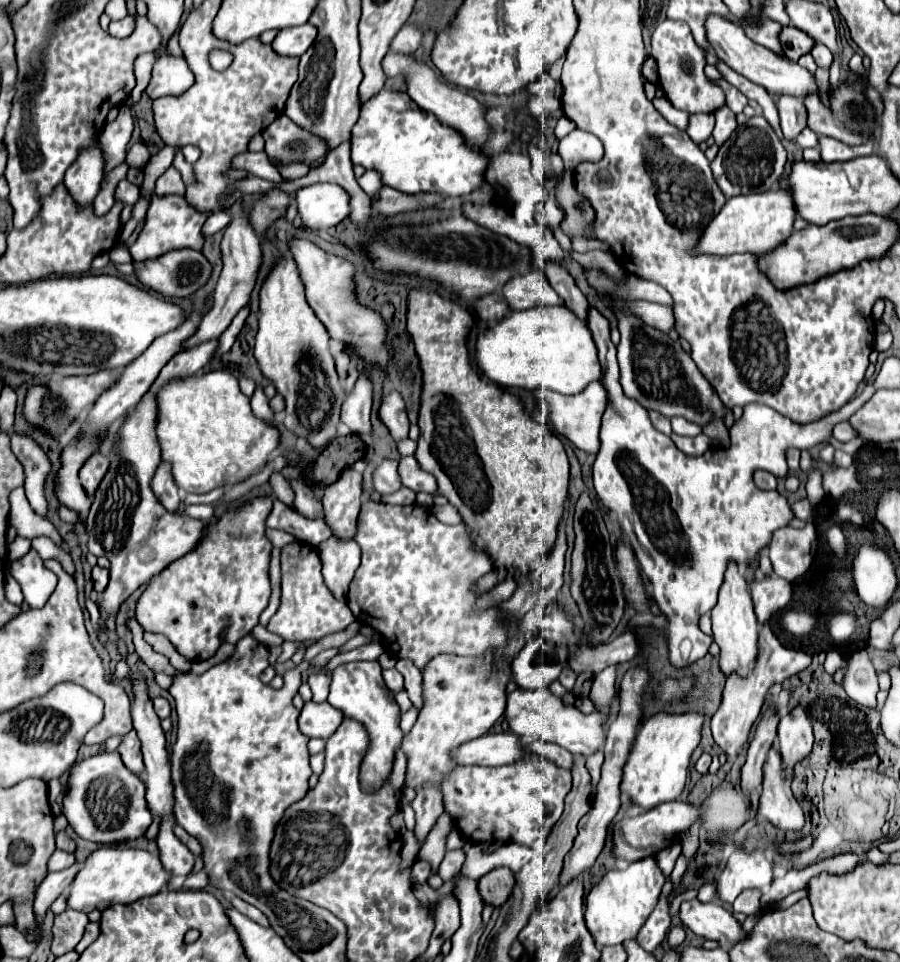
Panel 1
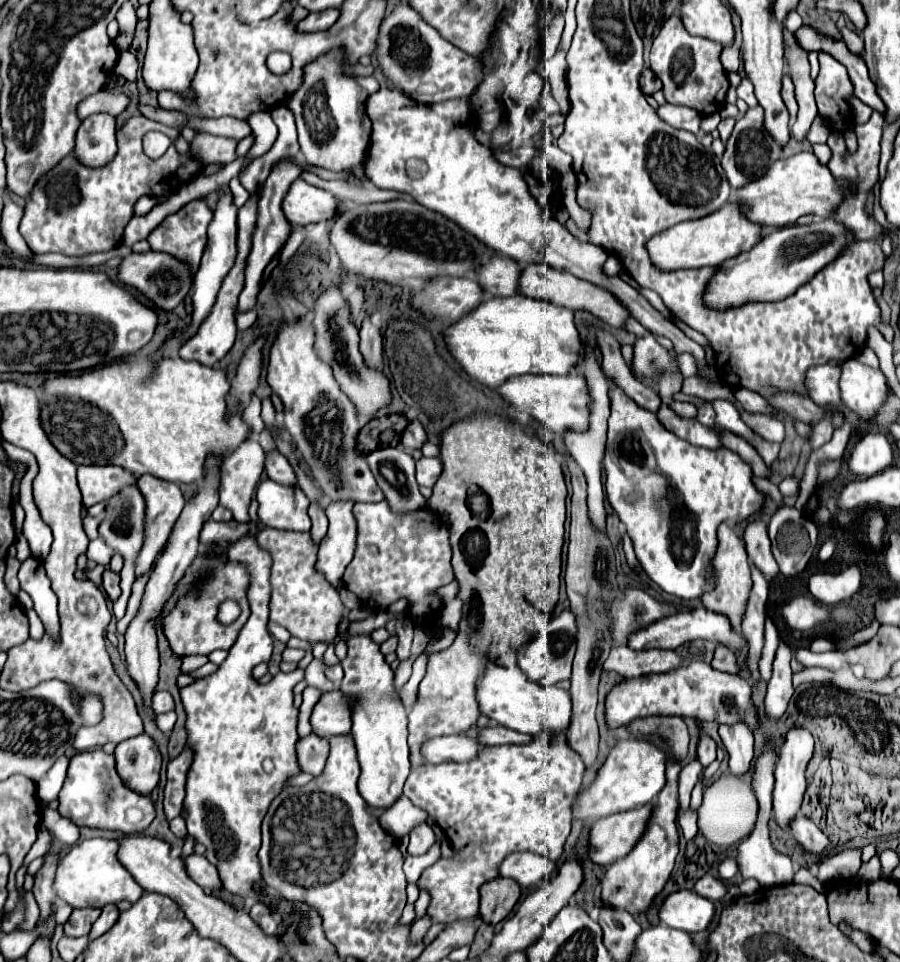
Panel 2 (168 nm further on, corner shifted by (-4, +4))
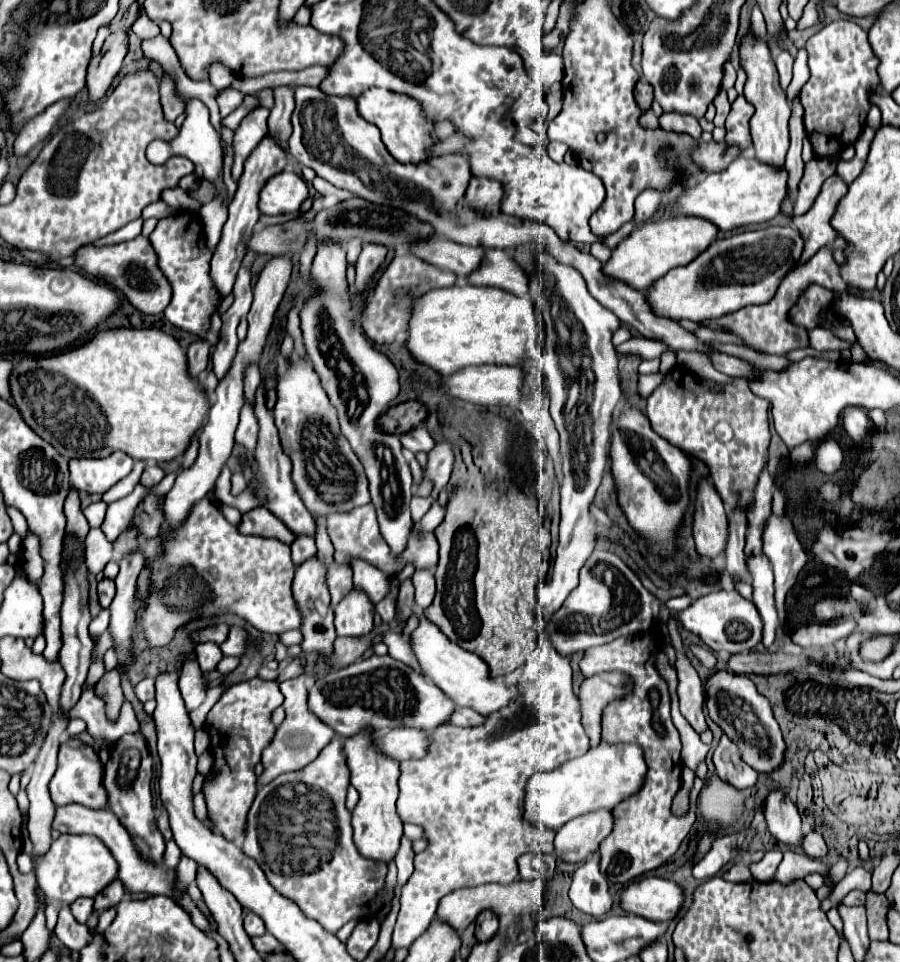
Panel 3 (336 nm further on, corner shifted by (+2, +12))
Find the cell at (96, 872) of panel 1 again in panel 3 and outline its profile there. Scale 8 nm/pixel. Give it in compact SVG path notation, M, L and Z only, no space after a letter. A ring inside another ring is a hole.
M60 835L50 851L36 861L36 879L40 889L52 901L72 903L78 897L96 897L108 883L118 879L118 863L108 847L94 835Z

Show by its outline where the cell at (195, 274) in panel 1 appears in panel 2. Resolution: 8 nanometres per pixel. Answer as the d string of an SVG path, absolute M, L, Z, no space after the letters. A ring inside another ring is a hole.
M158 251L126 255L118 267L118 281L138 289L142 295L146 295L146 299L152 301L156 309L162 309L162 311L172 311L174 307L178 307L180 301L186 297L186 293L192 287L188 267L180 263L178 259L166 253L158 253Z

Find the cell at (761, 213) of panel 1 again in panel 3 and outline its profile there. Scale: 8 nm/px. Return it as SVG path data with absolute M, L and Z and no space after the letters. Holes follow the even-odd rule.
M676 215L670 219L662 219L660 223L646 223L638 229L634 229L614 251L610 261L604 265L604 271L620 279L638 291L644 291L656 283L656 279L664 277L670 269L682 267L696 259L700 251L706 251L708 245L712 245L718 239L716 227L708 223L708 219L700 217L688 217L688 215Z

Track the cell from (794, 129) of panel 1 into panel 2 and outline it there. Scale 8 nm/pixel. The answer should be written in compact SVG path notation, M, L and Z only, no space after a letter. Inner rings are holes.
M784 75L784 79L782 79L782 99L784 99L788 111L794 115L798 111L798 105L794 99L794 85L792 85L792 79L788 75Z

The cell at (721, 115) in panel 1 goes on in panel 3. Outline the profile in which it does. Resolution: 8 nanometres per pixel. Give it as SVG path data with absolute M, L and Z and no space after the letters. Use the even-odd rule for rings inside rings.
M720 91L714 99L714 105L716 105L716 117L714 117L714 125L716 127L724 127L724 121L726 121L726 115L730 113L730 101L726 97L726 91Z

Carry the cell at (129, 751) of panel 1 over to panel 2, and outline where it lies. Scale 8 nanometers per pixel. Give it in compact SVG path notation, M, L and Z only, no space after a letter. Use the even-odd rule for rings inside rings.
M146 733L122 741L116 751L116 771L124 785L138 795L150 795L160 779L160 753Z

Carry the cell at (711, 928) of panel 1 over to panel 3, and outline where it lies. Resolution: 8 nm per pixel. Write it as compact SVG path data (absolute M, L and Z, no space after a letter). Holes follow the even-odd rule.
M646 877L622 891L622 907L650 921L672 921L684 903L684 889L668 879Z

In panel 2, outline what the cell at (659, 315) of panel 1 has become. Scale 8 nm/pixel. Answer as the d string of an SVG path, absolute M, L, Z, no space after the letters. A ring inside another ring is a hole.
M528 263L520 269L520 277L518 277L518 285L516 285L516 293L530 297L530 299L542 299L546 303L558 305L558 307L566 307L570 311L586 311L590 313L594 319L602 321L604 325L610 327L622 327L622 319L626 319L626 315L630 315L620 303L618 299L614 299L614 295L594 283L588 283L584 279L574 277L568 271L558 271L554 267L550 267L548 263Z

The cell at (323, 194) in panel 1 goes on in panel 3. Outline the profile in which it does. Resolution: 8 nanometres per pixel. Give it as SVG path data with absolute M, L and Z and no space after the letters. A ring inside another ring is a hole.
M286 169L268 179L260 191L260 211L264 215L296 213L308 197L310 193L306 181L292 169Z

